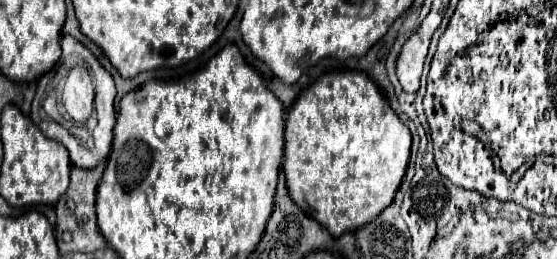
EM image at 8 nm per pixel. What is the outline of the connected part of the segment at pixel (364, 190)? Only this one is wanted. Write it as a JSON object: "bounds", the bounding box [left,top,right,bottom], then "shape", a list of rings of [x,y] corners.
{"bounds":[284,71,410,237],"shape":[[[328,71],[302,91],[286,117],[284,173],[290,197],[334,237],[364,227],[392,203],[408,167],[410,141],[408,127],[390,109],[382,89],[364,71]]]}

